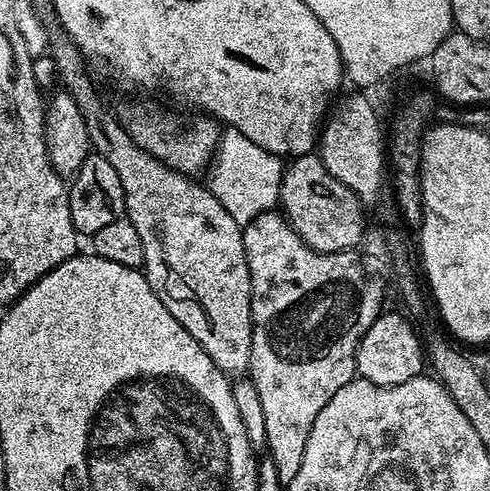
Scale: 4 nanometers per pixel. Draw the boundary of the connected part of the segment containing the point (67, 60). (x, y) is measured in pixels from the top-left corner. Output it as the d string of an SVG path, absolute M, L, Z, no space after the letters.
M59 31L54 34L49 55L61 85L63 81L62 88L71 93L73 99L77 99L77 107L81 107L92 150L109 159L113 171L117 171L117 179L121 179L121 191L125 191L125 216L133 223L133 227L137 227L137 235L141 235L141 247L145 247L142 268L150 278L155 279L161 267L195 300L196 307L207 316L210 328L209 335L199 340L201 347L205 355L217 363L219 370L231 379L235 379L238 373L246 374L251 368L251 280L241 226L233 219L233 215L229 215L229 211L225 211L225 207L221 207L221 203L217 203L206 184L194 185L191 182L194 180L188 174L169 168L164 161L157 160L131 141L124 122L120 118L118 121L99 102L91 86L91 77L87 74L88 62L66 33Z

